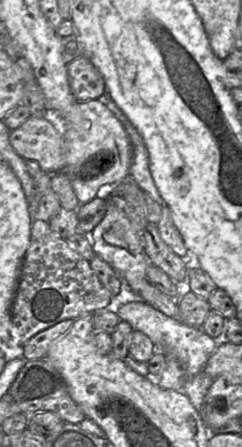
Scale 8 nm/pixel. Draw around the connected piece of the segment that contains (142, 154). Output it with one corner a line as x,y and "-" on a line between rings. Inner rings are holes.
121,122
132,145
132,162
129,174
143,192
149,194
161,206
166,205
149,170
148,151
140,134
131,122

